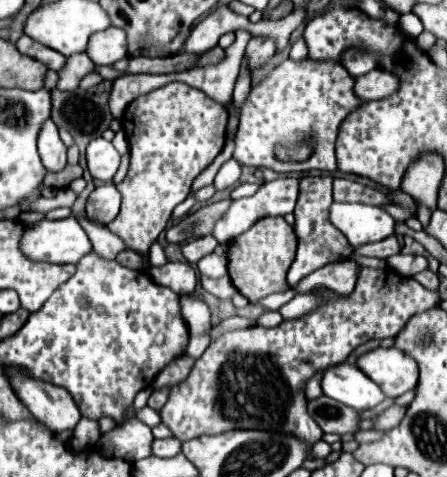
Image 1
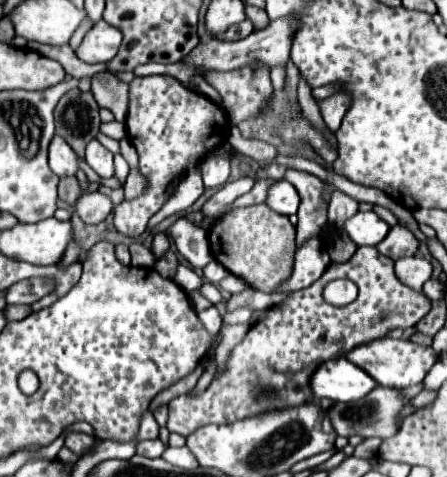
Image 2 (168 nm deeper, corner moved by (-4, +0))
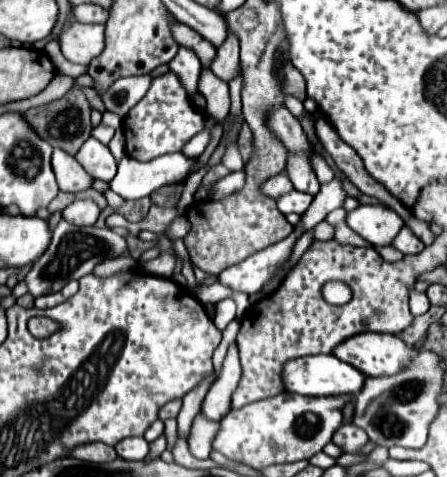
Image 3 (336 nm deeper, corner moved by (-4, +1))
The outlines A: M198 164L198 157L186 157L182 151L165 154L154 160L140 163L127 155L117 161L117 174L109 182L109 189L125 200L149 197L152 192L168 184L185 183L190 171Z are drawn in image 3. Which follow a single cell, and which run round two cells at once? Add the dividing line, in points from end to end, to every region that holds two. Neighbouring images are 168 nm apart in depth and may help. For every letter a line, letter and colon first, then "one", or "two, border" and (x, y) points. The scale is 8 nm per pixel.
A: one

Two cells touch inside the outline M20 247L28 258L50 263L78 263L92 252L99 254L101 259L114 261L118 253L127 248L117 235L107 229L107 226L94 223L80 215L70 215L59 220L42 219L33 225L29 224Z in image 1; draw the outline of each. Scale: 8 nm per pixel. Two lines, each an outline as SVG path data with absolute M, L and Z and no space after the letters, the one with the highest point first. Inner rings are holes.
M73 215L29 224L20 247L28 258L50 263L78 263L93 252L92 242Z
M75 215L75 217L92 242L93 252L99 254L101 259L114 261L118 253L127 248L117 235L107 229L107 226L94 223L94 221L90 221L87 217L80 217L80 215Z

